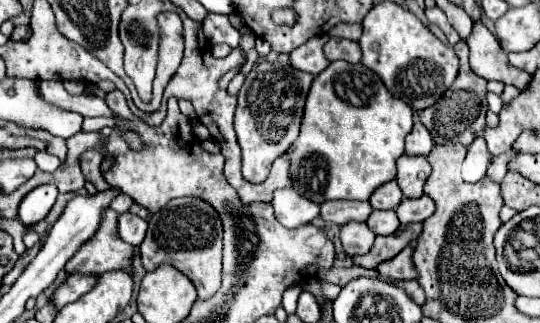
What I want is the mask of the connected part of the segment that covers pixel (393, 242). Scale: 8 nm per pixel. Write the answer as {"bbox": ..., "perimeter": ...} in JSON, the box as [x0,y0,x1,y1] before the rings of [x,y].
{"bbox":[354,224,422,270],"perimeter":[[[408,224],[408,226],[400,226],[396,230],[396,234],[392,236],[376,236],[374,246],[370,248],[368,254],[364,256],[354,256],[354,264],[362,266],[362,268],[372,268],[376,270],[376,266],[380,262],[386,262],[390,258],[394,258],[402,248],[406,248],[412,240],[416,240],[422,232],[422,224]]]}

